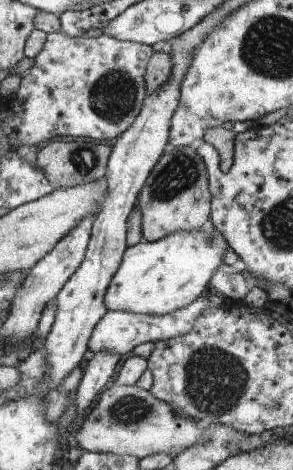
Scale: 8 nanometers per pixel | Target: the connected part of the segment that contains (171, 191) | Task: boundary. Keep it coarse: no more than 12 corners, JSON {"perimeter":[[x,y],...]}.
{"perimeter":[[169,147],[140,194],[152,243],[211,218],[207,166]]}

